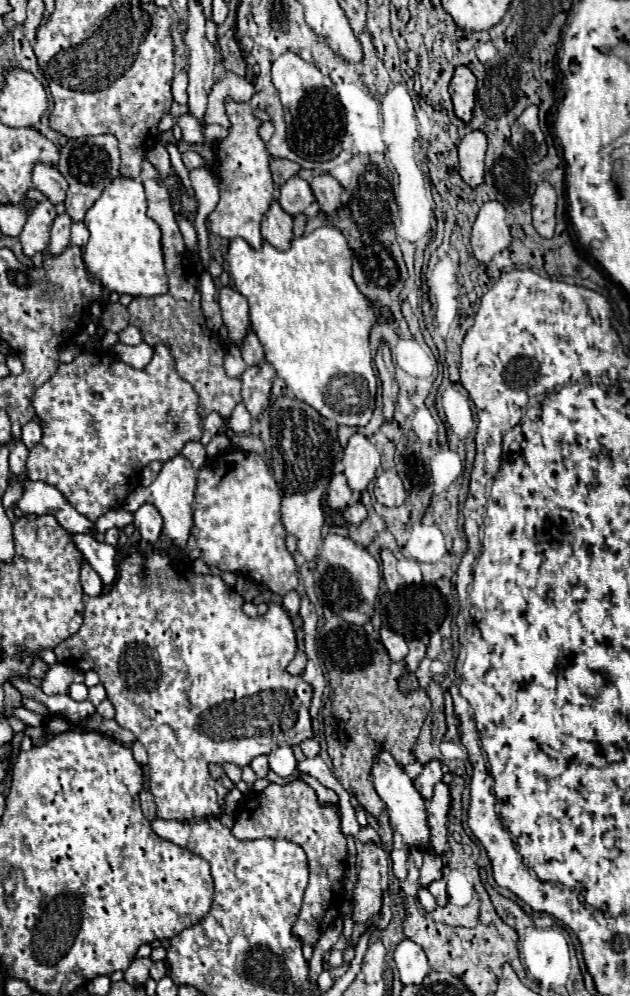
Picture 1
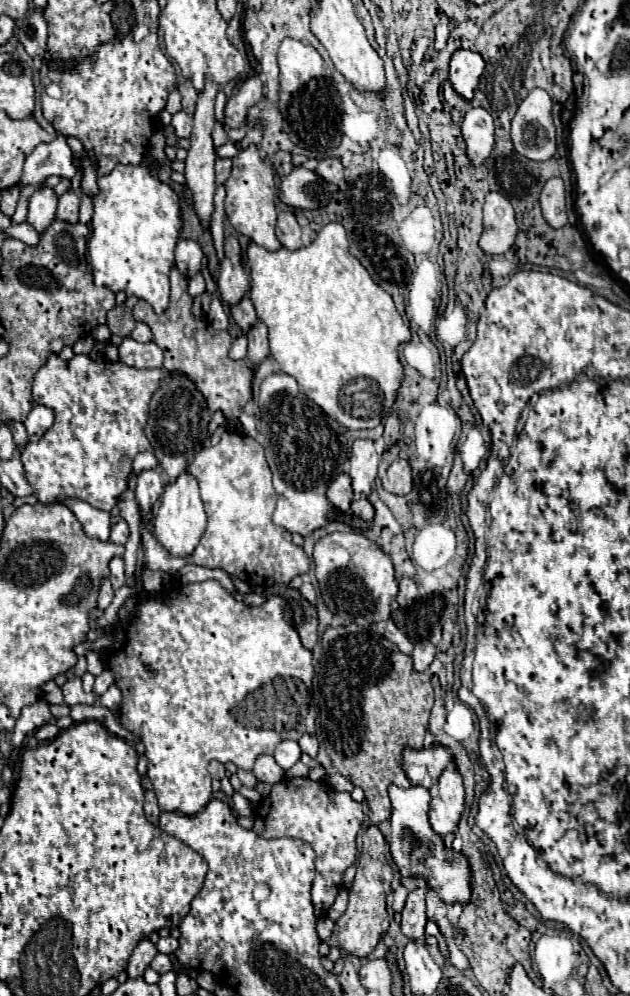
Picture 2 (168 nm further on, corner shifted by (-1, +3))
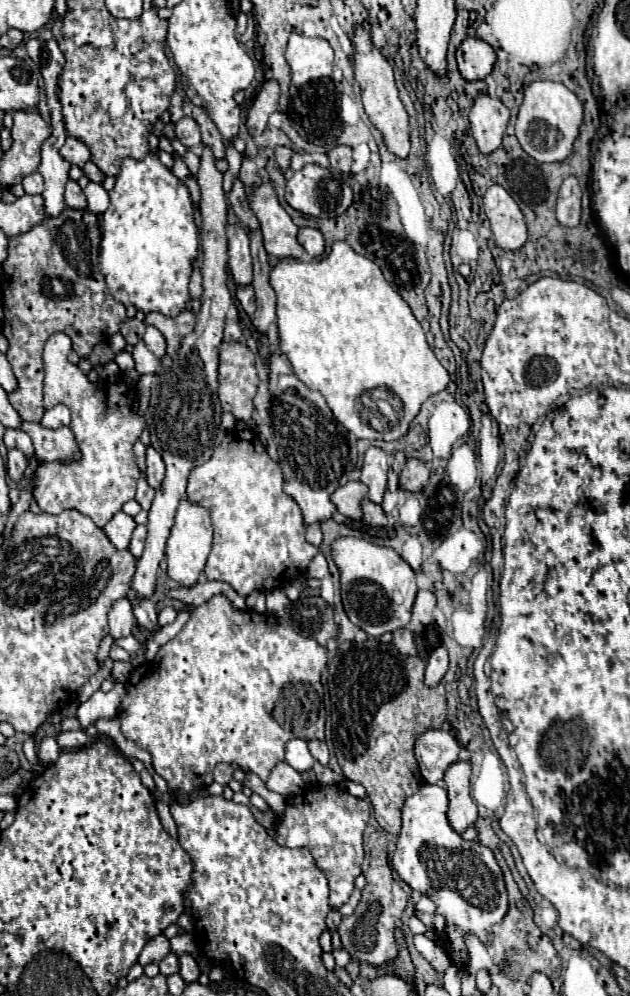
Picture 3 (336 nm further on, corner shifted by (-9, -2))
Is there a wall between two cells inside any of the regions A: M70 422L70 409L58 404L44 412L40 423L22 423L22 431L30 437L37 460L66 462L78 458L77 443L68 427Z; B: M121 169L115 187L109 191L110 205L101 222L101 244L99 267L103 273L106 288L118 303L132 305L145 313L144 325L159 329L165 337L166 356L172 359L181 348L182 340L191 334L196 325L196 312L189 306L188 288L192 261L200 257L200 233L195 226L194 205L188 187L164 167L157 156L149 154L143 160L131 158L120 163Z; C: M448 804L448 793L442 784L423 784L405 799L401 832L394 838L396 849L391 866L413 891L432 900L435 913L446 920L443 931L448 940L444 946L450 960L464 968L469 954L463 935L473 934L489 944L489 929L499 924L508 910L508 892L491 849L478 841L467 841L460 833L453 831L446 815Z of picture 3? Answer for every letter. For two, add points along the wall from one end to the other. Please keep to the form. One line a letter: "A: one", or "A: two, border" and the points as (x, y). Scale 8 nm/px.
A: two, border (39, 424), (45, 428), (54, 429), (67, 426)
B: two, border (188, 306), (181, 309), (174, 316), (164, 316), (157, 311), (149, 311), (145, 314)
C: one

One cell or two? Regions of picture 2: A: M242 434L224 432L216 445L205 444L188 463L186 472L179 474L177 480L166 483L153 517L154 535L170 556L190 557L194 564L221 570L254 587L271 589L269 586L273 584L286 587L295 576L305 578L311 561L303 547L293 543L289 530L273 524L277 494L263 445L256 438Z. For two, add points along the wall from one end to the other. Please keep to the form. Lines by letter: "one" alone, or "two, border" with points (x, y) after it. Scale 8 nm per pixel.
A: two, border (186, 470), (196, 481), (207, 521), (204, 532), (200, 536), (198, 544), (190, 557)

